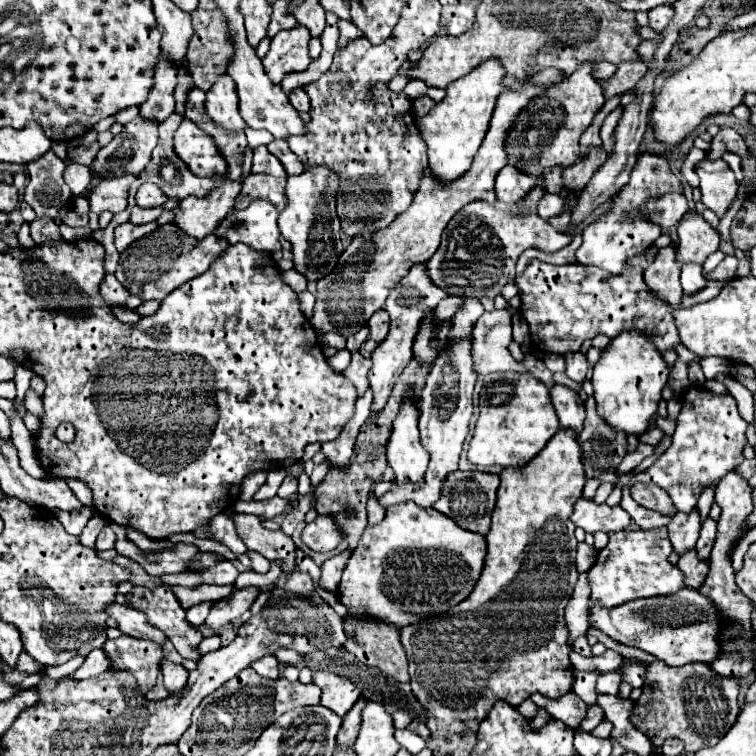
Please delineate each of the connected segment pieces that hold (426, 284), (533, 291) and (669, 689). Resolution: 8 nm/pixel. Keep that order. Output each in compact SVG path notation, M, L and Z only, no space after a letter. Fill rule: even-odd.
M414 264L414 268L410 268L408 276L404 276L392 290L390 296L384 304L384 310L390 314L390 332L386 336L386 340L382 340L382 344L378 344L378 348L372 352L372 370L370 370L370 388L374 392L374 406L372 410L380 412L394 388L394 384L398 382L400 374L404 372L404 368L408 366L408 362L412 360L412 346L414 346L414 336L418 334L418 324L422 320L422 316L426 316L426 312L432 312L436 308L436 304L446 298L446 290L438 288L434 284L430 284L430 278L426 276L426 264Z
M532 260L524 274L516 280L516 286L522 292L522 318L528 322L532 342L540 352L578 352L582 340L594 338L596 334L614 338L622 330L650 334L660 352L670 350L676 342L680 342L676 326L668 326L672 320L670 308L652 296L642 280L642 268L638 266L626 266L622 274L606 278L604 270L592 266L554 266ZM576 336L582 336L582 340L578 342Z
M654 660L648 666L646 684L642 696L636 702L632 722L644 732L652 746L662 746L668 736L676 736L684 742L686 754L694 754L700 748L714 746L734 724L740 706L738 706L738 680L722 678L710 670L708 664L686 664L680 668L662 664Z

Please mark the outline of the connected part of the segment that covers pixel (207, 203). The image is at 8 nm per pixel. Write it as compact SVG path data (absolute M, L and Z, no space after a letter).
M228 174L212 176L214 182L220 182L218 188L210 190L204 198L188 196L178 204L176 210L176 226L180 226L186 234L202 240L206 234L214 232L222 218L232 212L234 198L242 190L242 180L230 180Z

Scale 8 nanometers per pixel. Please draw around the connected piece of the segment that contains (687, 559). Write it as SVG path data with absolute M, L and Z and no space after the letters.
M694 548L690 552L686 552L686 556L680 556L678 560L678 568L684 572L686 576L686 586L688 588L700 588L702 580L708 574L708 564L706 560L698 560L698 554L694 552Z

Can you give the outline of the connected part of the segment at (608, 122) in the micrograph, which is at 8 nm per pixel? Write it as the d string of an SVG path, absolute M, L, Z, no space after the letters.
M620 105L614 111L612 111L604 120L604 123L600 129L600 138L602 140L602 146L606 150L607 154L612 152L614 146L614 130L618 124L618 120L623 112L623 106Z

